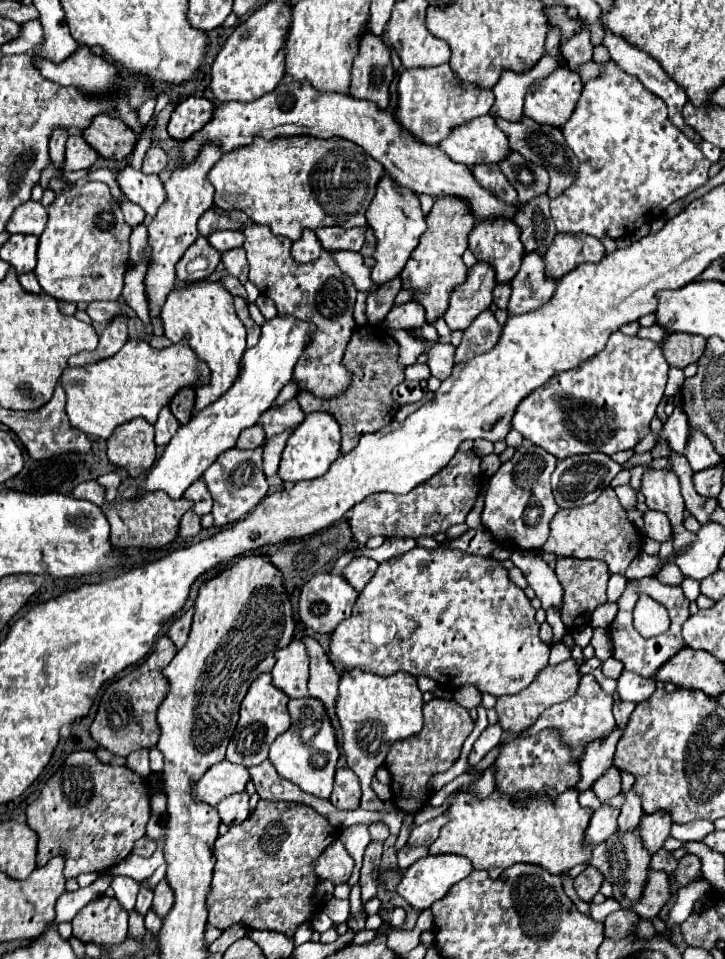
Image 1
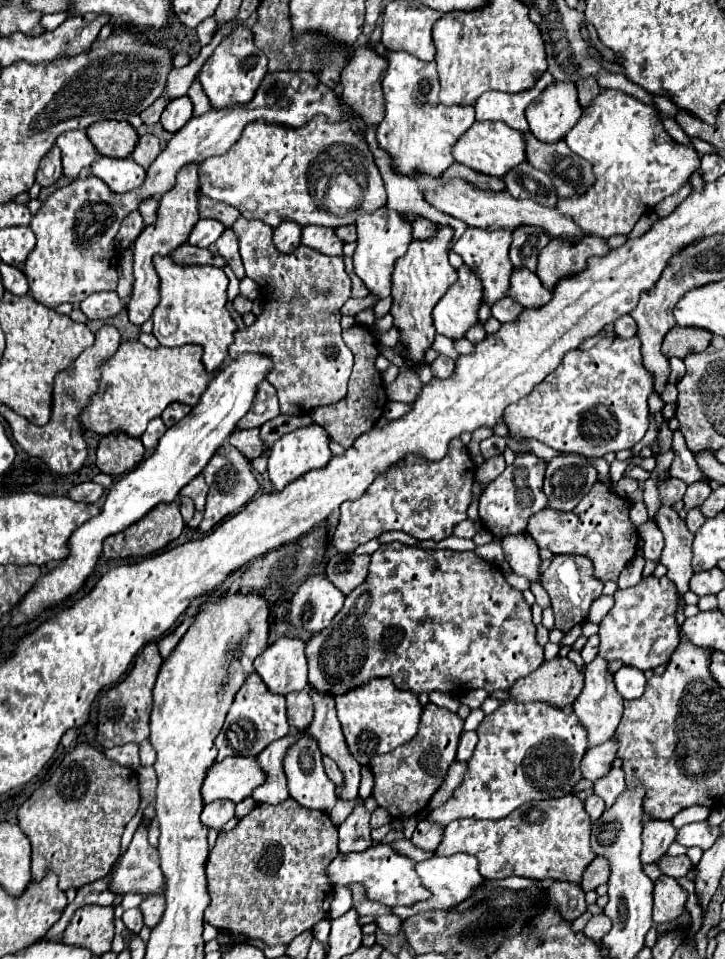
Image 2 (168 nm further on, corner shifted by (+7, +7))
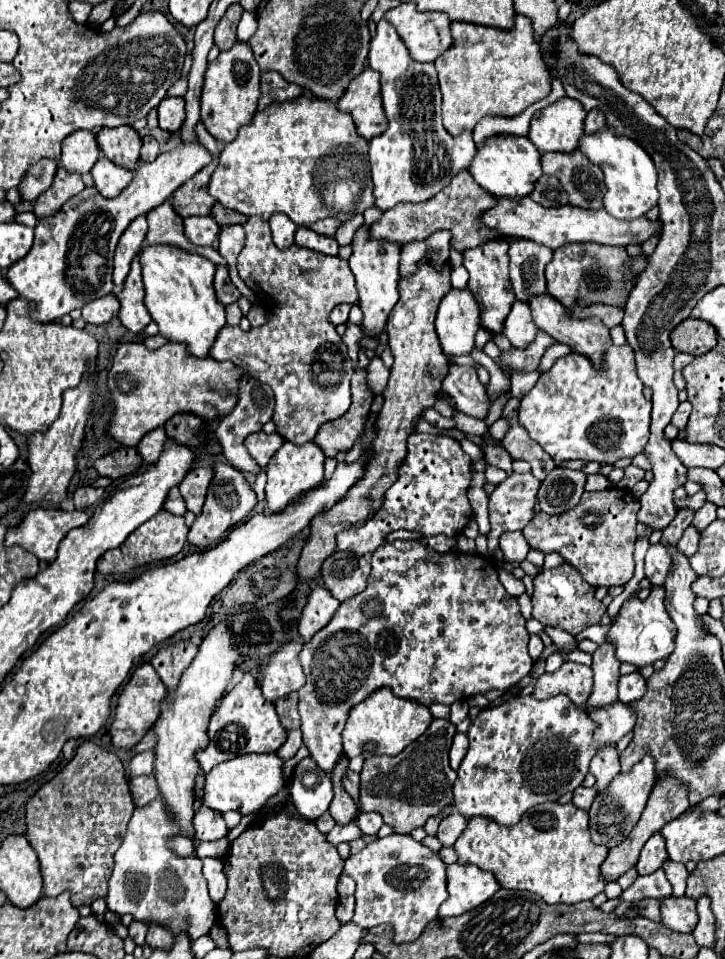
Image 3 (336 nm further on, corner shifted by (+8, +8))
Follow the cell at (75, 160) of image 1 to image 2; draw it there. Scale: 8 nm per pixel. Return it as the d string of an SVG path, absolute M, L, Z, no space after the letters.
M85 130L63 132L57 138L57 146L61 148L63 174L69 176L69 178L77 178L81 168L91 166L95 162L95 158L97 158L97 150L89 142Z

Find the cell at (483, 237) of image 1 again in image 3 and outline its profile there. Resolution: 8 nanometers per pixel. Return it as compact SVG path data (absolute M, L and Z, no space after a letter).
M504 239L498 241L488 241L484 245L472 247L464 251L464 267L470 275L468 287L480 305L480 323L486 331L502 333L504 331L504 321L512 309L512 303L516 297L512 295L510 283L508 283L508 243Z

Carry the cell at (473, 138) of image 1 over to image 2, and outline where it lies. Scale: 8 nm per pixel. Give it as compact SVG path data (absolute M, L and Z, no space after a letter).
M487 120L475 122L473 128L469 128L469 132L465 132L465 136L457 140L457 144L453 144L453 158L455 162L465 164L477 172L485 172L485 174L503 178L507 170L511 170L513 166L525 160L525 138L521 136L521 132L501 122L487 122Z

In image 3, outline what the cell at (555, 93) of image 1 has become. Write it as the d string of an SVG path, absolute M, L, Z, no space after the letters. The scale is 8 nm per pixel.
M564 97L534 115L528 137L540 153L572 153L584 135L584 115L576 99Z

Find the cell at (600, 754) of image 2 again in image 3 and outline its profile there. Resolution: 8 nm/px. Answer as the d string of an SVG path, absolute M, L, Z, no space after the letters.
M622 701L612 703L612 707L600 707L600 711L592 711L588 717L600 725L596 729L596 743L600 747L604 743L616 743L622 739L628 731L634 729L636 723L636 713L628 703Z

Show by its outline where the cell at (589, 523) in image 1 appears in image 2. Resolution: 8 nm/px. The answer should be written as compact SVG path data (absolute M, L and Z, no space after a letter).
M595 482L591 492L571 510L561 512L543 508L529 518L527 532L539 548L549 548L553 554L583 554L593 560L595 576L603 582L617 580L619 572L633 560L637 552L639 534L629 520L629 500L611 494L603 482Z

